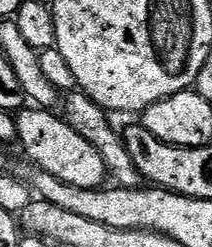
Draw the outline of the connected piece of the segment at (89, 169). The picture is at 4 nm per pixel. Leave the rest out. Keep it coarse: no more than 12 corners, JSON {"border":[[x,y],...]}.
{"border":[[40,107],[18,112],[36,168],[71,187],[106,184],[103,155]]}

